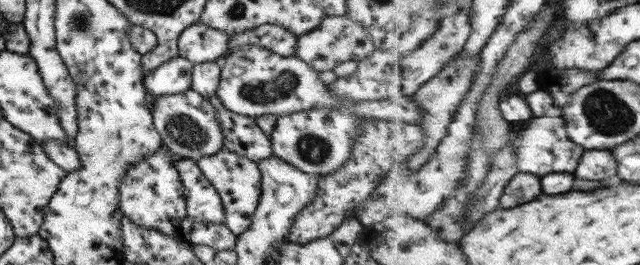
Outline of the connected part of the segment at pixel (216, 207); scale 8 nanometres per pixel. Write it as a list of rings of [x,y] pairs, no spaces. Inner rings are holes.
[[[189,159],[175,160],[173,166],[185,186],[188,215],[197,223],[224,223],[222,199],[209,179],[201,173],[199,165]]]

